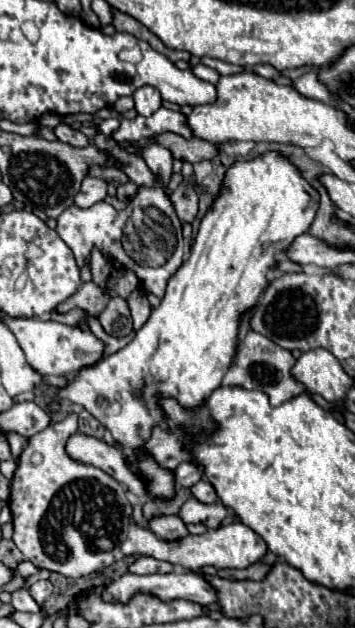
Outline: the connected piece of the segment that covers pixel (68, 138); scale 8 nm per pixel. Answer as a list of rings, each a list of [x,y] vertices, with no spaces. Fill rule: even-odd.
[[[59,124],[57,128],[53,128],[53,132],[55,132],[57,140],[61,140],[65,144],[71,144],[71,146],[87,146],[89,144],[89,140],[87,140],[85,134],[81,134],[79,130],[73,130],[67,124]]]

